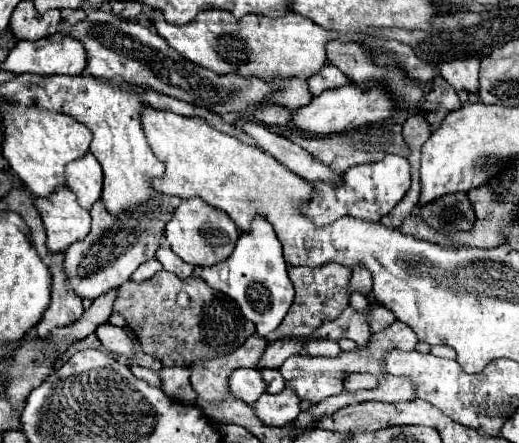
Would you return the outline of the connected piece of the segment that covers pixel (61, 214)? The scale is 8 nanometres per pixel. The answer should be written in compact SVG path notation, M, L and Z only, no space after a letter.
M60 187L60 191L48 199L34 197L34 203L48 235L46 245L52 253L64 251L68 245L88 235L90 213L78 205L70 189Z

